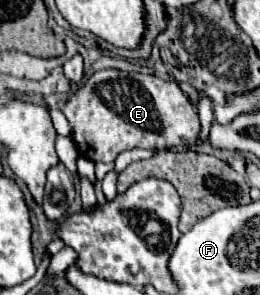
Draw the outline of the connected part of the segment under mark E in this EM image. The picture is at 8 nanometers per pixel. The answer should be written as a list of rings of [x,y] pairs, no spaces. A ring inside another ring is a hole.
[[[117,68],[95,72],[67,102],[61,112],[73,128],[73,142],[91,162],[113,162],[119,152],[131,148],[163,150],[197,140],[199,116],[177,82],[149,74],[127,74]]]

